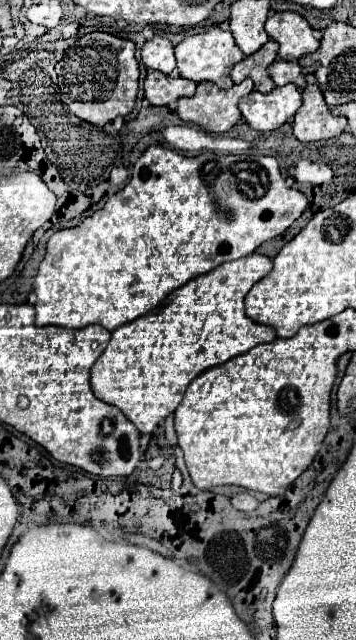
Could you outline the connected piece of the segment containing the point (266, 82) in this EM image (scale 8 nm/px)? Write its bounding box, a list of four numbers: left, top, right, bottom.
[231,41,277,93]

